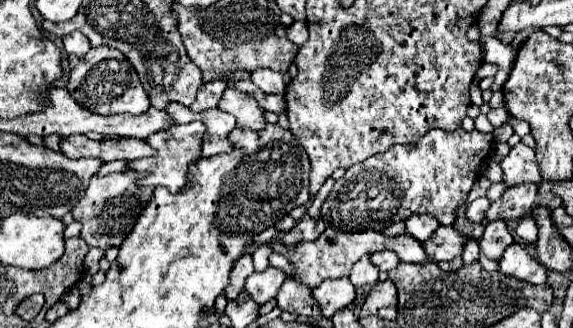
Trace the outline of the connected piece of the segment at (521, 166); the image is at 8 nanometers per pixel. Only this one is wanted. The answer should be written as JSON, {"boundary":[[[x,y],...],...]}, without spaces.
{"boundary":[[[517,143],[509,155],[503,159],[501,169],[505,173],[505,185],[521,183],[541,183],[541,171],[535,159],[535,151],[523,143]]]}

